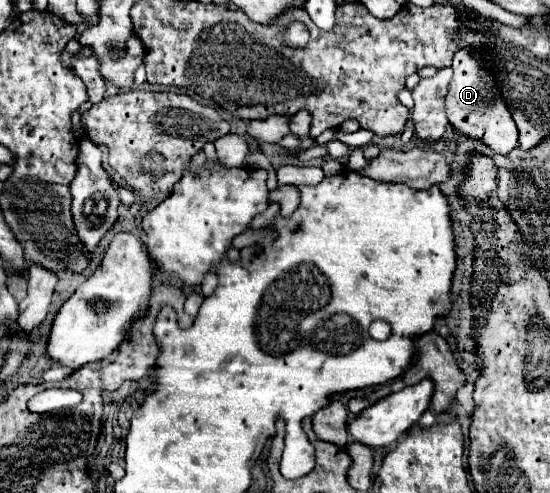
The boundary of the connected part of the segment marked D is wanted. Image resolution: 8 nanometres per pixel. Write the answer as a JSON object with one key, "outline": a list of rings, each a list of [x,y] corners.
{"outline":[[[460,50],[454,54],[454,76],[448,84],[446,96],[448,120],[460,134],[484,142],[494,154],[508,154],[518,146],[518,130],[504,100],[500,98],[494,76],[478,66],[478,58],[478,54],[470,54],[468,50]]]}

